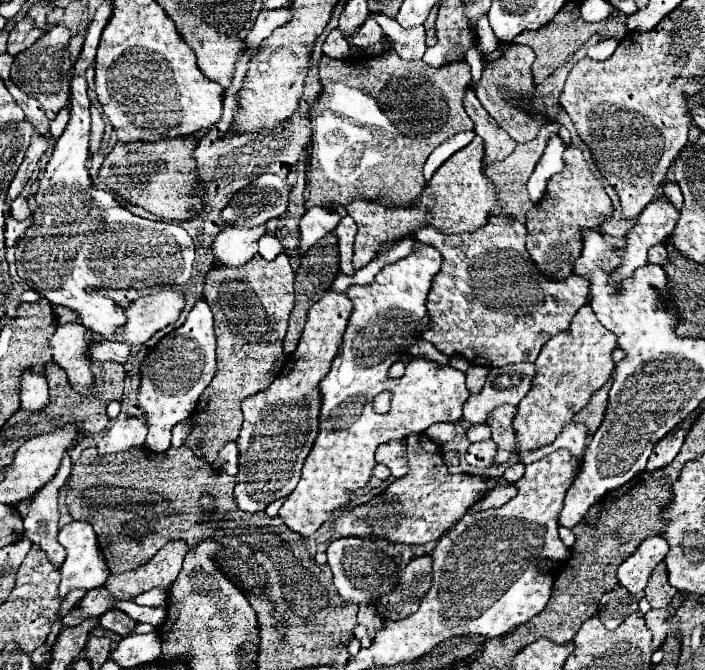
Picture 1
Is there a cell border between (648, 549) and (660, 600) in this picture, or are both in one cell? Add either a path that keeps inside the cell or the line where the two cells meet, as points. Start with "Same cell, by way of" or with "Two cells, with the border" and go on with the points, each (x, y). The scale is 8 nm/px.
Two cells, with the border (643, 595), (644, 589), (648, 584), (648, 579), (650, 578), (652, 571), (656, 568), (656, 565), (659, 565), (661, 562), (663, 562)

